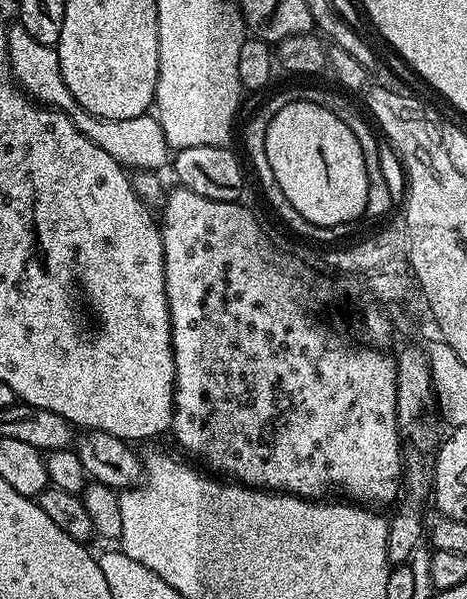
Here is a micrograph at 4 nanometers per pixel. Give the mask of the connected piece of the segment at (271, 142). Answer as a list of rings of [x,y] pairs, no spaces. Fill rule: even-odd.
[[[304,97],[291,98],[272,117],[266,130],[266,152],[272,177],[276,177],[276,185],[280,185],[280,193],[284,193],[287,204],[308,221],[311,228],[338,227],[341,223],[350,223],[353,219],[363,218],[368,205],[368,173],[364,153],[360,153],[360,141],[356,141],[356,133],[340,121],[334,111],[324,105],[308,101]]]

